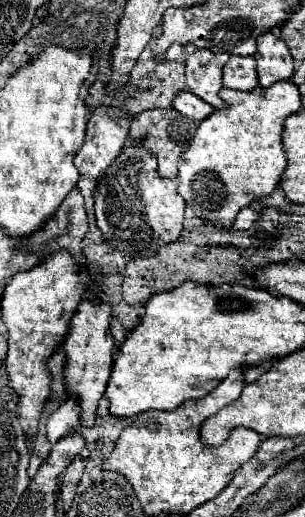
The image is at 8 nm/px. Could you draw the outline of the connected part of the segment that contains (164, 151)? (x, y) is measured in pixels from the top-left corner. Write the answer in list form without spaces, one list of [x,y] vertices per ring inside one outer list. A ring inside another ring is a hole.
[[[159,108],[159,110],[145,110],[137,114],[135,120],[131,120],[131,140],[133,144],[143,144],[147,150],[151,150],[159,160],[159,174],[163,178],[175,178],[177,176],[177,164],[181,152],[187,148],[191,138],[197,132],[197,122],[181,116],[173,108]]]

